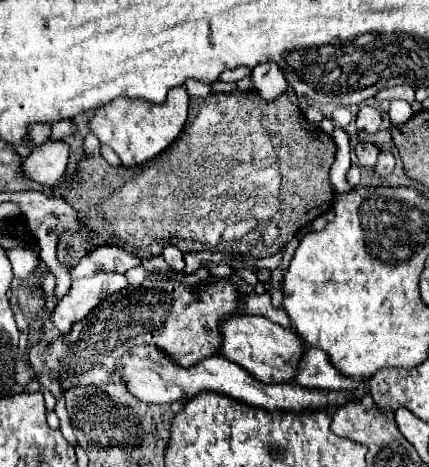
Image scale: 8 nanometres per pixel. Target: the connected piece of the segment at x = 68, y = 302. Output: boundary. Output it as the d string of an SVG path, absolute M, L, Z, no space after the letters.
M99 270L95 276L73 280L69 292L57 304L55 312L51 314L51 322L63 332L69 334L75 322L85 320L85 316L109 294L127 288L127 278L117 272Z

